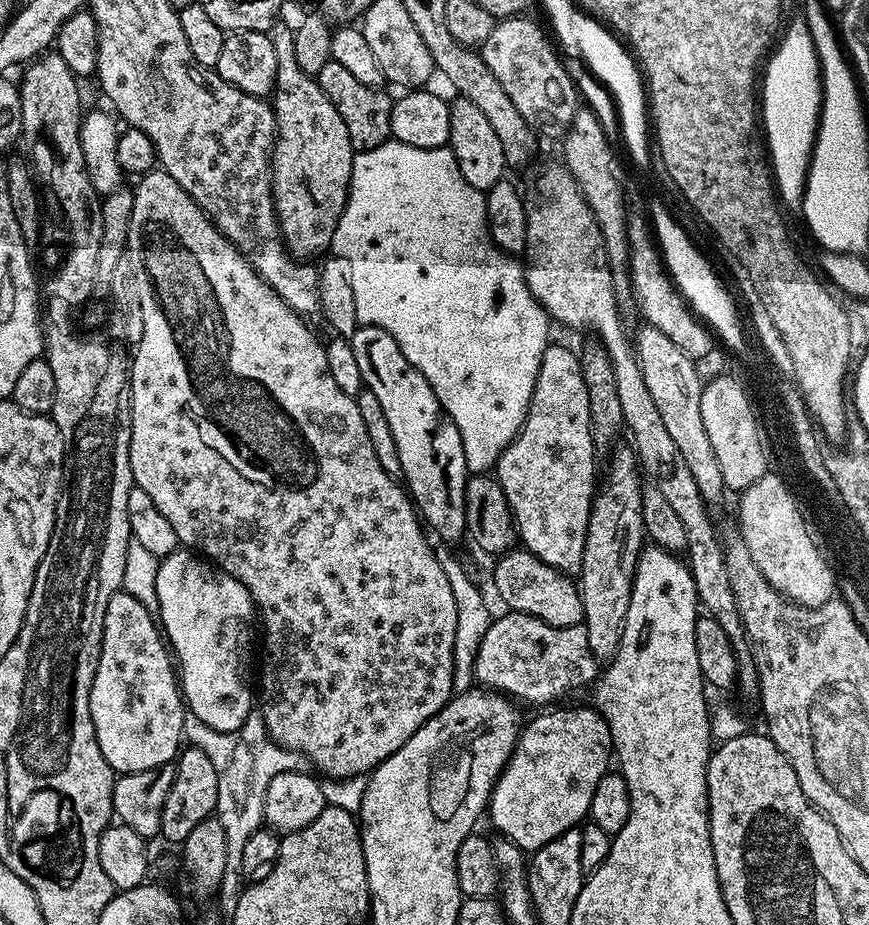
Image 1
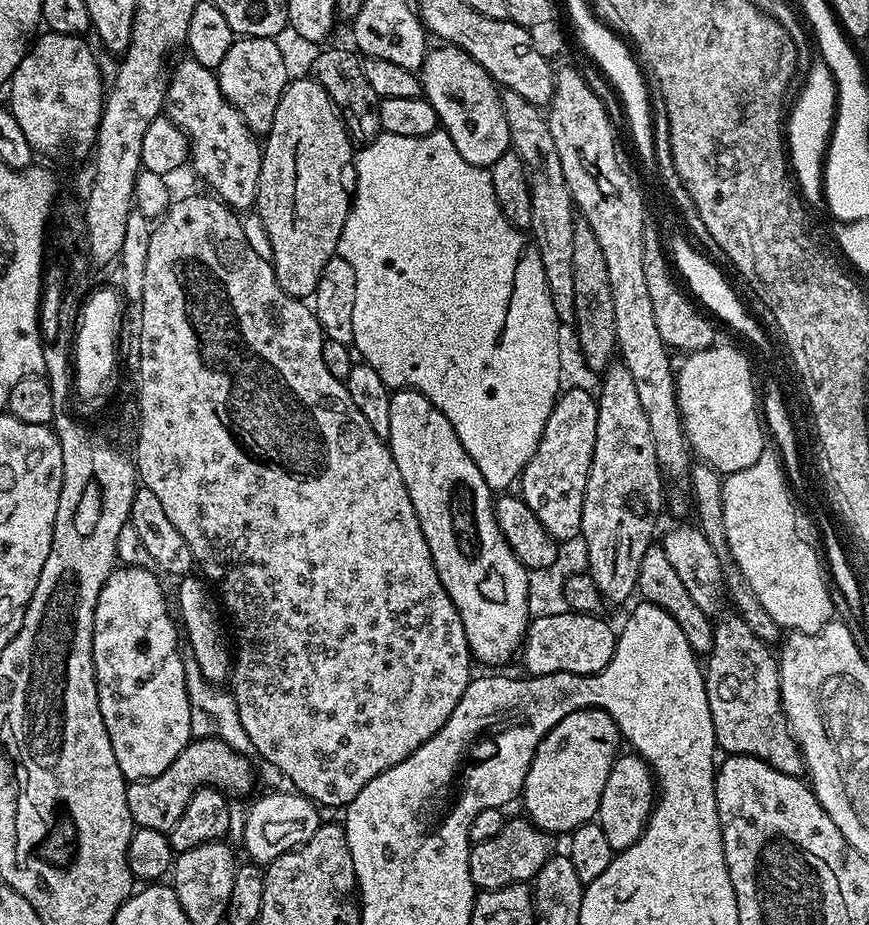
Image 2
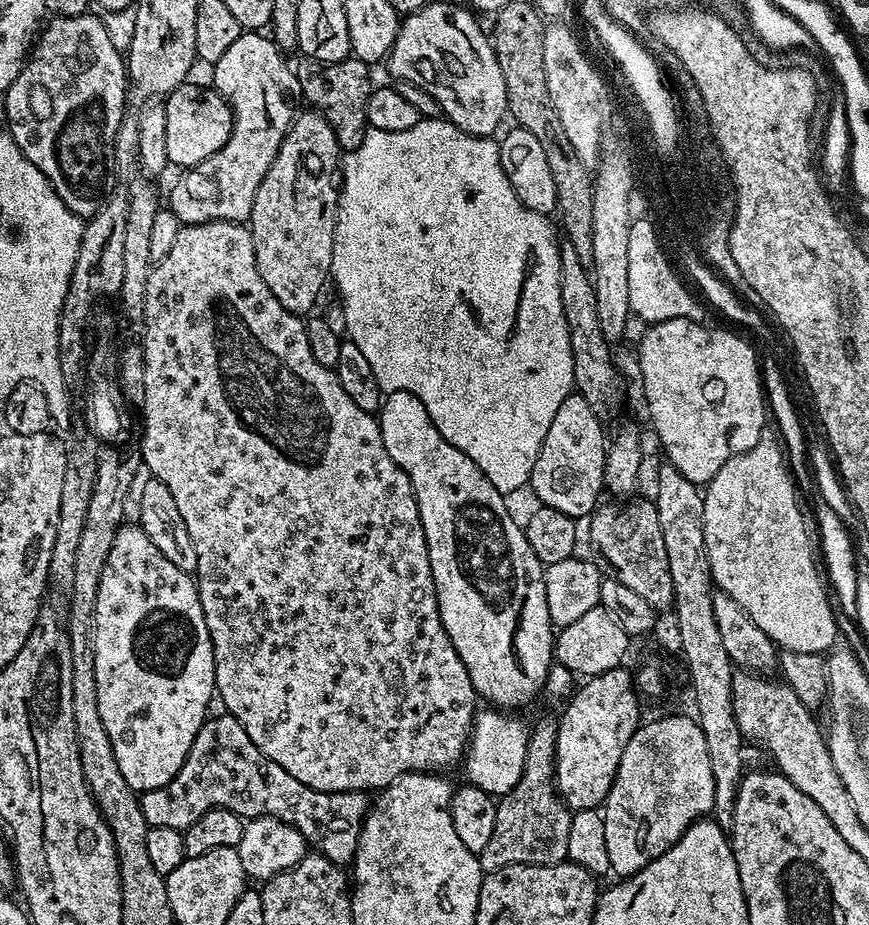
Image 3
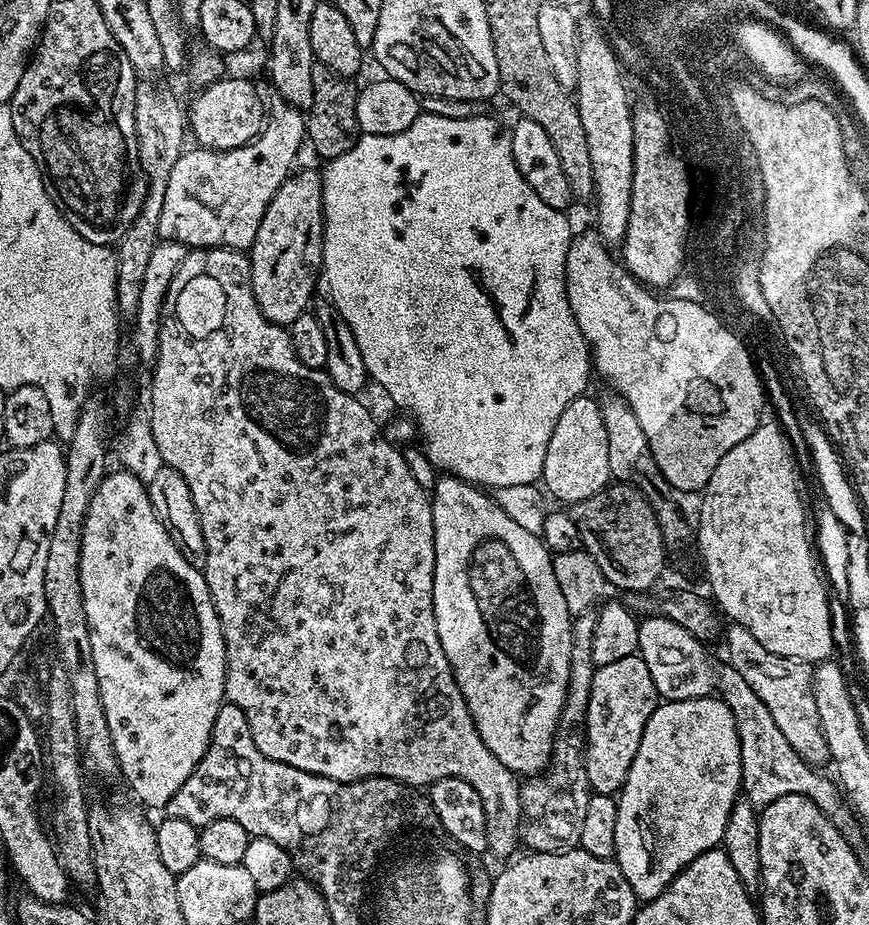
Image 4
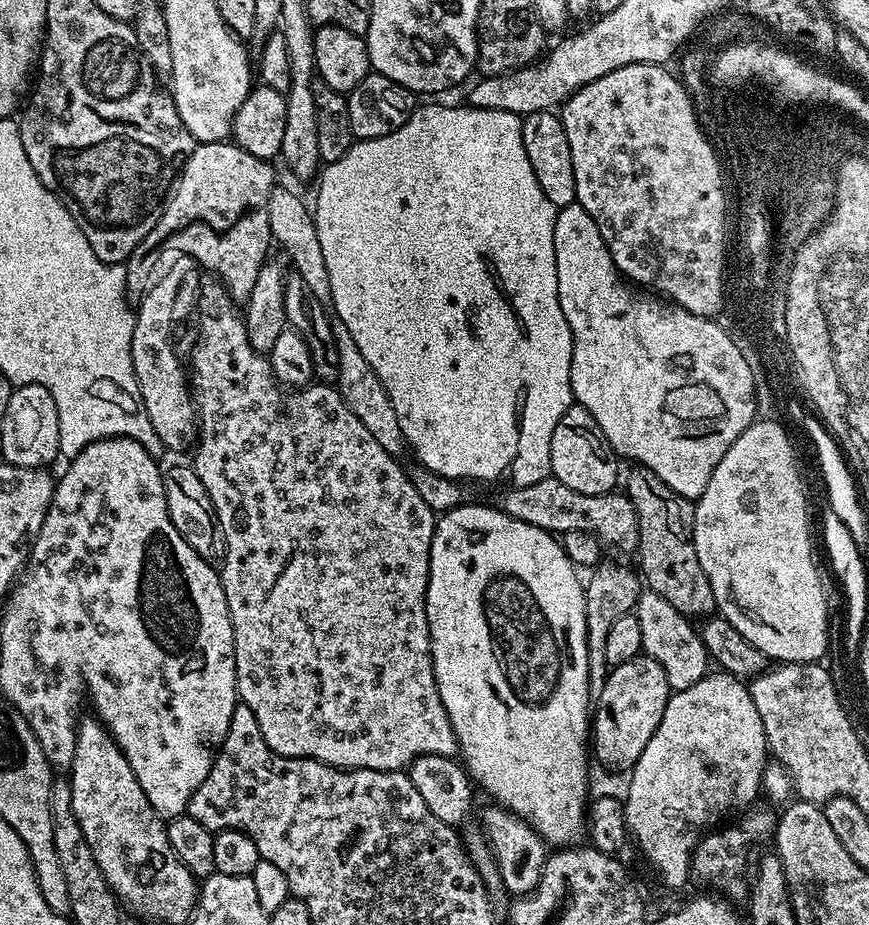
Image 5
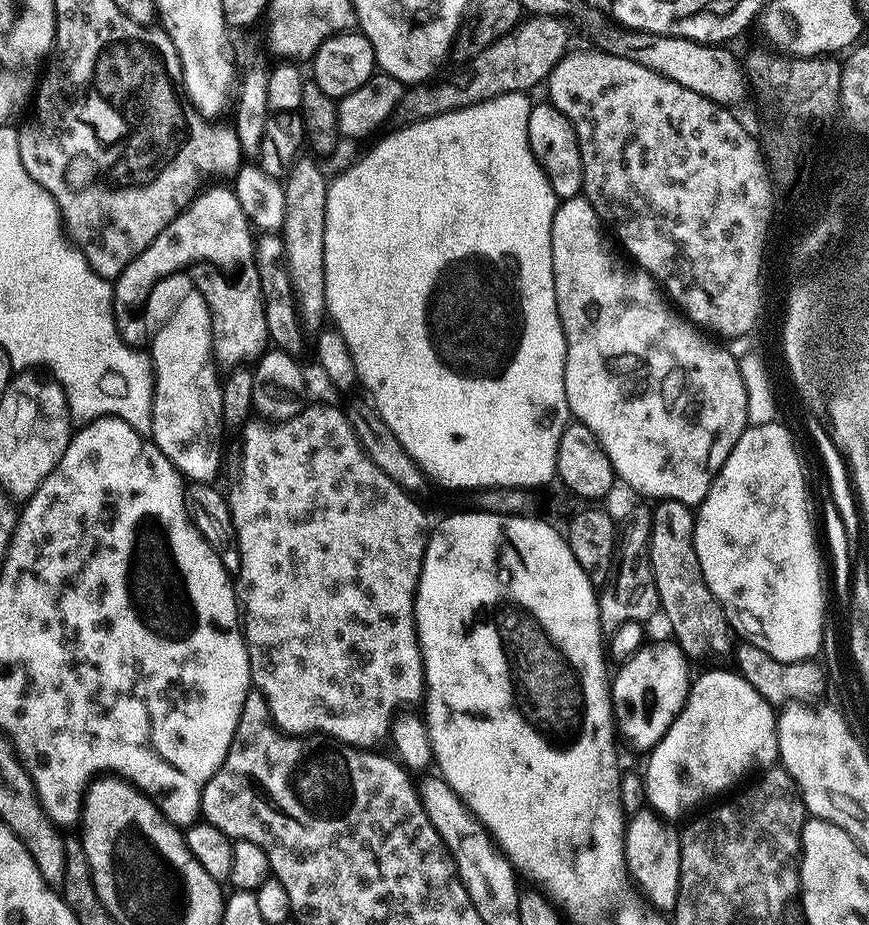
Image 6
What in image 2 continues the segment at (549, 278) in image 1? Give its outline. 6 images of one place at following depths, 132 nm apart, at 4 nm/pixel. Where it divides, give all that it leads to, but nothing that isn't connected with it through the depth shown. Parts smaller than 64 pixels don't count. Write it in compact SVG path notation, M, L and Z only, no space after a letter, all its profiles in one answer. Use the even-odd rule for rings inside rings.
M739 614L731 615L721 615L715 621L713 646L703 669L717 749L733 756L753 756L774 766L774 770L782 770L782 774L803 777L804 755L800 753L782 706L777 653L746 626Z

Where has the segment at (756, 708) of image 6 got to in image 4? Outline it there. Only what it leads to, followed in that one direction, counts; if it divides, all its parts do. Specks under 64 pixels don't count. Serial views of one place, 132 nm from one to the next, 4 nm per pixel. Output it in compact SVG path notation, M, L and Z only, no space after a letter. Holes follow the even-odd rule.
M703 696L689 700L669 700L657 703L654 714L650 714L650 722L646 722L646 730L642 734L642 742L638 742L638 754L634 754L634 762L630 766L630 774L626 778L624 787L618 793L618 823L614 825L614 850L616 865L626 874L626 882L634 890L637 901L647 902L658 898L670 885L675 882L676 876L694 858L704 852L711 852L723 841L726 822L730 818L730 810L736 800L742 796L742 750L736 729L737 716L726 706L726 702L716 696Z

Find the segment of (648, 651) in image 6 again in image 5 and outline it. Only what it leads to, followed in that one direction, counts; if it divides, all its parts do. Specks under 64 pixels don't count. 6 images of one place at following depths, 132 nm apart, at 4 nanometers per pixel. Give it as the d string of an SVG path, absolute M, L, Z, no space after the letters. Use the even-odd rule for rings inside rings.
M641 654L630 662L615 665L608 673L606 686L602 686L602 694L594 700L590 744L595 759L597 756L606 767L617 768L620 772L631 770L638 758L642 758L646 742L654 738L654 730L658 730L658 722L662 722L666 702L672 693L662 666L650 656Z

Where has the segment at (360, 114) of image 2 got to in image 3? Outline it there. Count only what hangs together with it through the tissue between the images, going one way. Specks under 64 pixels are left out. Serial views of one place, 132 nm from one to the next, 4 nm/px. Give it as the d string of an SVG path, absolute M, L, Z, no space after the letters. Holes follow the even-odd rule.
M301 55L300 61L295 61L294 71L298 82L300 83L300 95L305 101L309 100L311 107L315 111L321 112L326 118L326 122L330 122L330 130L334 130L334 138L338 142L338 146L344 152L353 152L358 150L358 146L362 146L362 138L368 133L368 119L366 118L366 106L368 99L374 87L374 81L370 73L370 66L364 60L349 58L342 62L318 62L314 58Z

